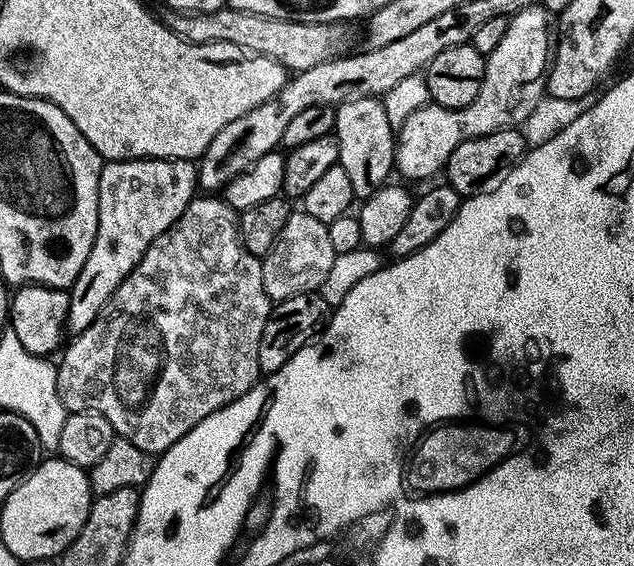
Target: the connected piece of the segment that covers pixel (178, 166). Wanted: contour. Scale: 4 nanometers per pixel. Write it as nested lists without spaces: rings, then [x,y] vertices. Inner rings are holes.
[[[118,159],[106,162],[102,166],[99,177],[99,221],[95,241],[91,245],[91,253],[87,253],[87,262],[83,264],[79,277],[69,291],[67,327],[70,332],[82,333],[93,324],[95,317],[99,317],[117,286],[128,277],[131,269],[135,269],[135,265],[139,265],[151,241],[155,241],[155,237],[159,237],[168,227],[173,226],[183,209],[187,209],[198,187],[197,167],[187,159]]]

